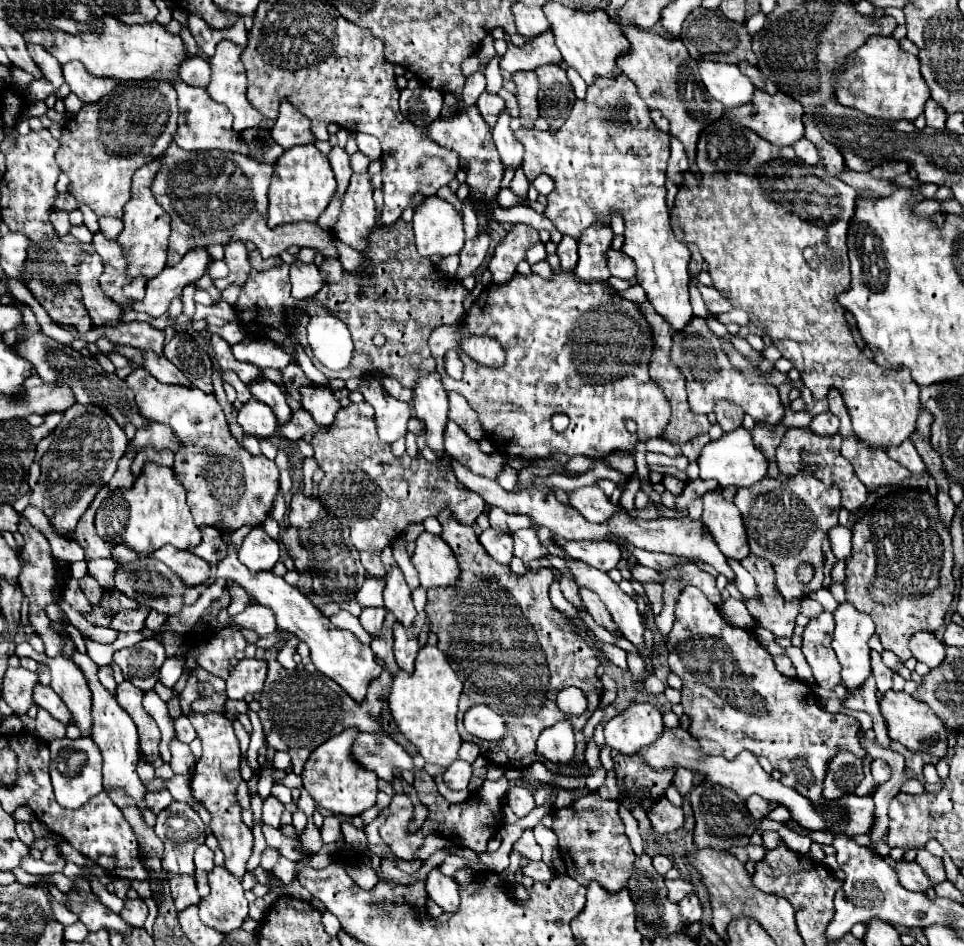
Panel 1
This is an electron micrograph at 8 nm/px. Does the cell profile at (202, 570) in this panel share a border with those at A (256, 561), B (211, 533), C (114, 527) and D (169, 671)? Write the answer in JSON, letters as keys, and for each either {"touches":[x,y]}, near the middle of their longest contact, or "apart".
{"A":"apart","B":{"touches":[202,559]},"C":{"touches":[172,546]},"D":"apart"}

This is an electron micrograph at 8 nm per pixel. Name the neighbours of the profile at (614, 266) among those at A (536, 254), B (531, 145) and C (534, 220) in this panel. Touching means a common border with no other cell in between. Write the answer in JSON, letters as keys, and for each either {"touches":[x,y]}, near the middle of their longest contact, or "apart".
{"A":"apart","B":{"touches":[632,262]},"C":"apart"}

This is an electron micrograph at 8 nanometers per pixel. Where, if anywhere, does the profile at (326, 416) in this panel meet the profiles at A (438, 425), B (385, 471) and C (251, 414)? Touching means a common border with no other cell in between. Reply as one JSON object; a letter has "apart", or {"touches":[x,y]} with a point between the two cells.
{"A":"apart","B":{"touches":[334,417]},"C":"apart"}

